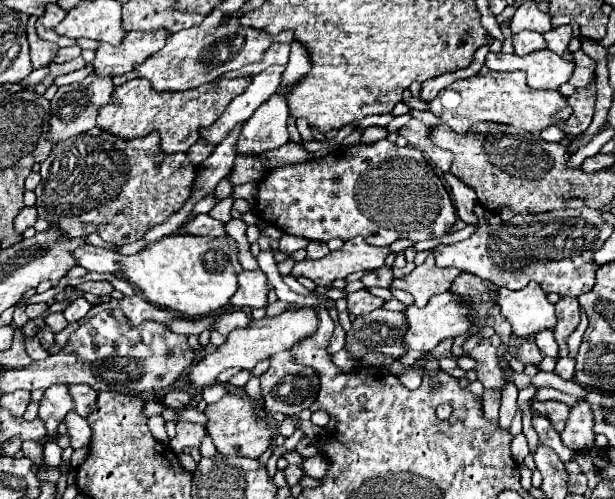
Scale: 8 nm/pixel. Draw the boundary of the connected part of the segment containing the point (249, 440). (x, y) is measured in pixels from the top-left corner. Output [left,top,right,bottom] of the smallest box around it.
[204,394,274,458]

